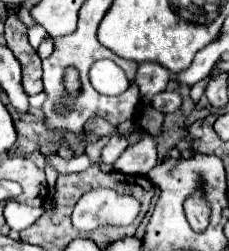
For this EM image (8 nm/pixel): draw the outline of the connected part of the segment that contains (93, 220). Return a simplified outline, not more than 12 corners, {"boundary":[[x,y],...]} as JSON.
{"boundary":[[108,188],[84,194],[72,212],[80,232],[128,226],[140,214],[134,196]]}

